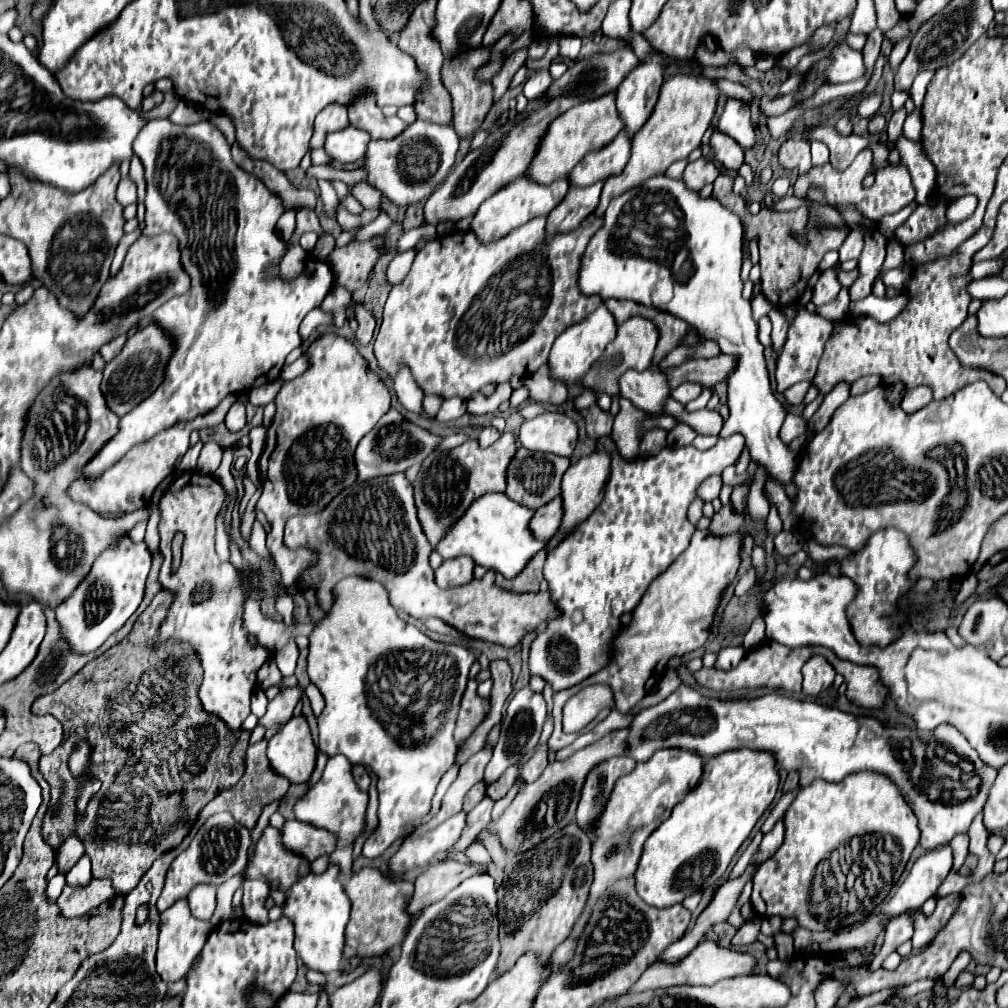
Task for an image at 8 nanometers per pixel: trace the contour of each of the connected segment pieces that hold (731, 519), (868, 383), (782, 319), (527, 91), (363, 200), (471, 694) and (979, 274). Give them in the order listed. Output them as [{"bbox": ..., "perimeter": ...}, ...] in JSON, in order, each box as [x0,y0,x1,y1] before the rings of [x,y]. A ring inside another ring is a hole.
[{"bbox":[709,505,743,537],"perimeter":[[[723,505],[721,511],[715,513],[715,517],[713,517],[711,525],[709,525],[709,531],[713,535],[717,535],[717,537],[721,537],[721,535],[733,535],[735,531],[741,529],[741,525],[743,525],[743,517],[737,515],[731,509],[731,505]]]},{"bbox":[851,377,881,395],"perimeter":[[[861,377],[861,379],[857,379],[853,385],[851,385],[851,395],[859,395],[859,393],[865,393],[865,391],[869,391],[869,389],[873,389],[873,387],[877,387],[881,383],[881,379],[879,377]]]},{"bbox":[768,307,789,352],"perimeter":[[[774,307],[768,314],[772,323],[771,341],[775,352],[780,352],[787,337],[789,323],[785,315]]]},{"bbox":[523,70,553,101],"perimeter":[[[537,70],[531,77],[539,77],[539,79],[527,79],[524,85],[523,94],[529,101],[543,95],[543,91],[547,91],[547,87],[551,87],[551,83],[553,83],[548,70]]]},{"bbox":[351,183,381,209],"perimeter":[[[357,183],[357,185],[353,185],[351,193],[355,195],[355,199],[357,199],[365,209],[377,209],[377,207],[381,207],[381,193],[375,191],[375,187],[369,187],[367,183]]]},{"bbox":[455,679,489,743],"perimeter":[[[469,679],[467,691],[463,693],[463,699],[459,705],[459,719],[455,725],[455,741],[457,743],[465,741],[467,735],[471,735],[471,731],[475,731],[475,727],[485,719],[487,713],[489,713],[489,701],[481,699],[477,695],[477,681]]]},{"bbox":[969,259,1003,279],"perimeter":[[[993,259],[993,261],[981,261],[981,263],[975,263],[969,271],[971,279],[983,279],[983,277],[989,277],[991,273],[997,273],[999,267],[1001,267],[1003,259]]]}]

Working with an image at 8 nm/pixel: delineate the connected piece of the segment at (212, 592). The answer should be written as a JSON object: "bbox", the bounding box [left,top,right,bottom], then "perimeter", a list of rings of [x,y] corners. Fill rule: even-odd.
{"bbox":[159,471,269,731],"perimeter":[[[199,471],[181,473],[159,501],[161,553],[165,557],[159,583],[173,593],[173,603],[159,627],[161,639],[177,639],[191,645],[203,667],[199,699],[207,713],[217,715],[231,731],[241,729],[247,719],[249,699],[255,689],[255,673],[269,657],[265,647],[251,647],[243,629],[243,597],[249,591],[231,563],[219,561],[215,553],[215,517],[223,505],[223,487],[211,475]],[[177,531],[185,533],[183,559],[171,575],[171,539]]]}

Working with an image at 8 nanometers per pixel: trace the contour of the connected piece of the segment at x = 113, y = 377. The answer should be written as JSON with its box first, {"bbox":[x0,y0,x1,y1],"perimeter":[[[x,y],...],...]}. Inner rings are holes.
{"bbox":[101,323,171,417],"perimeter":[[[149,323],[145,329],[129,337],[123,351],[103,369],[101,391],[107,399],[107,405],[119,417],[131,411],[137,403],[141,403],[147,395],[151,395],[161,385],[165,363],[169,361],[169,357],[171,357],[171,339],[155,323]]]}

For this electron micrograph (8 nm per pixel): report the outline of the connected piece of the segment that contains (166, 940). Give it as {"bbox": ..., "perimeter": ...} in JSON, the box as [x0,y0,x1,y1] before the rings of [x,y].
{"bbox":[157,899,213,983],"perimeter":[[[179,899],[175,905],[171,905],[167,911],[161,913],[161,925],[159,925],[159,936],[157,944],[157,973],[163,981],[173,983],[187,975],[191,969],[193,959],[203,949],[213,925],[207,921],[199,921],[189,913],[189,905],[185,899]]]}

